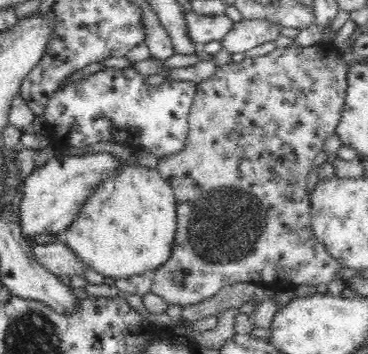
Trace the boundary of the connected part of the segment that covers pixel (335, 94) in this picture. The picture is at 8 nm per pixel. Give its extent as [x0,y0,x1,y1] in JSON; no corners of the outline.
[151,42,349,306]

